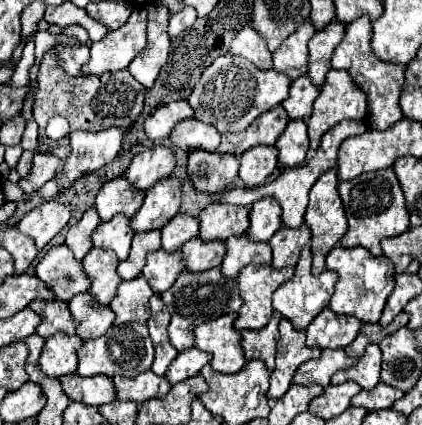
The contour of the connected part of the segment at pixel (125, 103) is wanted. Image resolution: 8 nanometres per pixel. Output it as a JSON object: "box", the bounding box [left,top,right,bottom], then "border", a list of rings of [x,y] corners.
{"box":[34,51,146,147],"border":[[[52,51],[46,53],[40,71],[38,71],[38,91],[34,95],[34,119],[38,123],[38,139],[40,143],[48,147],[58,147],[58,145],[68,145],[70,139],[60,139],[52,141],[46,137],[44,129],[50,117],[62,115],[68,119],[70,129],[82,129],[82,131],[100,131],[108,127],[120,127],[128,129],[138,115],[142,113],[144,107],[144,97],[146,89],[130,75],[128,69],[116,71],[116,73],[104,73],[104,75],[94,75],[94,77],[70,77],[66,75]]]}

